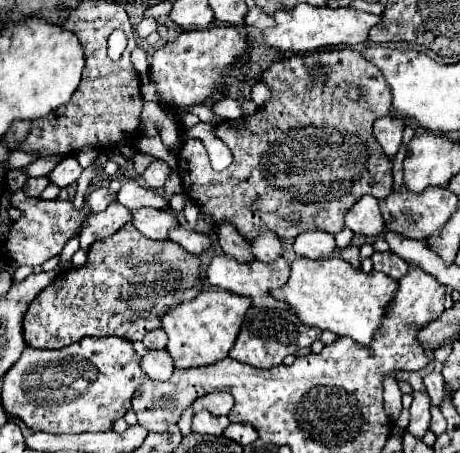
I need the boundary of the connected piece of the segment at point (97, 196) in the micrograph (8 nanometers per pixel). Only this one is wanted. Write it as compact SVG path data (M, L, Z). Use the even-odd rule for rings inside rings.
M96 188L94 192L90 192L86 196L86 204L88 204L90 212L96 214L96 212L102 212L110 202L114 202L114 198L116 196L108 188Z

